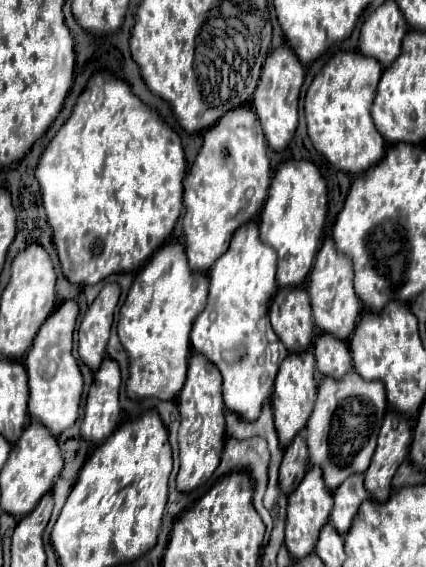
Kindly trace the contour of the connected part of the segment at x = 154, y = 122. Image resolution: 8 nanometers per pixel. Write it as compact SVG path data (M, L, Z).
M97 73L95 77L91 77L87 89L81 93L81 97L75 103L75 109L71 113L71 117L65 121L65 125L59 129L59 133L51 139L51 143L47 145L47 149L43 151L39 165L37 165L37 179L41 185L41 195L43 195L43 207L47 213L47 221L53 229L53 243L57 249L57 255L61 259L69 259L71 265L61 265L63 275L67 277L67 281L77 283L77 285L95 285L99 281L103 281L105 277L113 275L113 273L133 273L137 269L141 269L149 257L165 243L167 235L171 235L177 217L181 213L183 207L183 177L185 177L185 153L181 147L181 139L179 135L165 123L159 119L159 115L155 111L151 111L145 103L141 103L129 89L129 85L125 81L115 79L109 73Z

